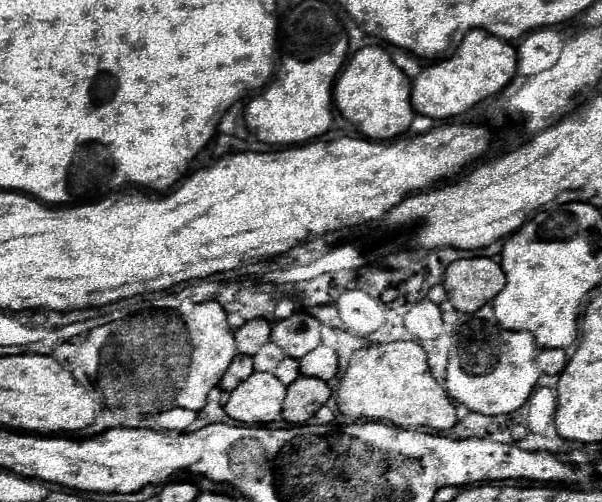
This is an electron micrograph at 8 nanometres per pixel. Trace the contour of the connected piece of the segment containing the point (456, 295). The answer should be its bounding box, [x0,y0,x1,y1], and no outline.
[446,258,506,312]

